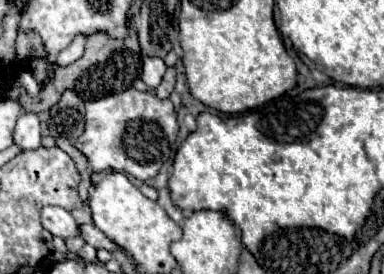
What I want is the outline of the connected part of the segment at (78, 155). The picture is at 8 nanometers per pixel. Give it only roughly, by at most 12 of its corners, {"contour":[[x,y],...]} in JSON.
{"contour":[[58,138],[62,148],[82,176],[82,200],[86,200],[92,168],[86,156],[76,150],[66,138]]}

